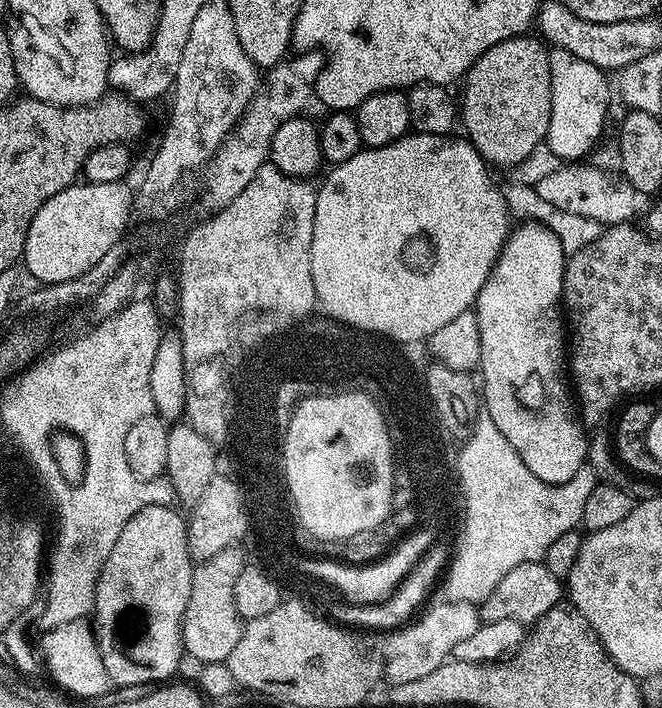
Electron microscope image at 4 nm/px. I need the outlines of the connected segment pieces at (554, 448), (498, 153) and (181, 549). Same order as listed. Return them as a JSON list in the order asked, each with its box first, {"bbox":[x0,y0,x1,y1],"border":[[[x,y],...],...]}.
[{"bbox":[474,222,589,484],"border":[[[524,222],[520,226],[521,228],[513,227],[509,231],[508,241],[504,243],[504,249],[500,252],[495,266],[492,267],[491,274],[486,278],[474,305],[474,311],[478,318],[478,330],[482,334],[482,354],[480,355],[480,367],[478,369],[479,375],[484,375],[484,384],[482,380],[482,408],[494,422],[494,426],[498,426],[498,430],[502,430],[502,434],[506,434],[510,446],[514,446],[514,450],[518,450],[518,458],[522,458],[522,462],[526,462],[526,467],[529,468],[530,474],[534,474],[534,478],[542,478],[542,482],[547,484],[566,483],[574,478],[579,468],[584,466],[589,459],[587,458],[588,440],[584,437],[585,425],[578,415],[577,405],[575,403],[568,404],[568,396],[570,400],[569,381],[567,379],[564,379],[565,381],[560,380],[560,337],[563,334],[565,337],[566,332],[562,327],[561,317],[559,320],[558,317],[552,316],[552,308],[559,309],[562,304],[566,253],[563,250],[562,242],[546,225]]]},{"bbox":[458,34,551,170],"border":[[[521,34],[510,38],[509,40],[503,40],[498,42],[494,46],[484,49],[481,56],[478,56],[475,62],[472,64],[472,68],[468,72],[468,75],[463,77],[462,85],[464,84],[464,100],[459,101],[458,104],[458,120],[466,131],[467,139],[471,140],[472,145],[476,147],[480,156],[492,166],[497,164],[500,168],[509,168],[509,170],[515,169],[516,166],[523,162],[524,159],[530,158],[530,154],[534,153],[535,148],[545,143],[547,138],[547,130],[550,126],[550,110],[551,110],[551,76],[550,76],[550,62],[548,61],[549,49],[545,47],[539,39],[531,40],[531,35]]]},{"bbox":[94,504,194,688],"border":[[[155,504],[134,514],[118,542],[114,542],[114,550],[110,550],[110,558],[106,558],[106,566],[100,575],[96,587],[94,635],[102,654],[102,666],[106,666],[106,674],[113,685],[132,688],[135,684],[156,686],[171,681],[180,668],[180,659],[185,659],[182,626],[190,602],[194,561],[188,549],[185,517],[180,517],[174,509],[166,504]]]}]

